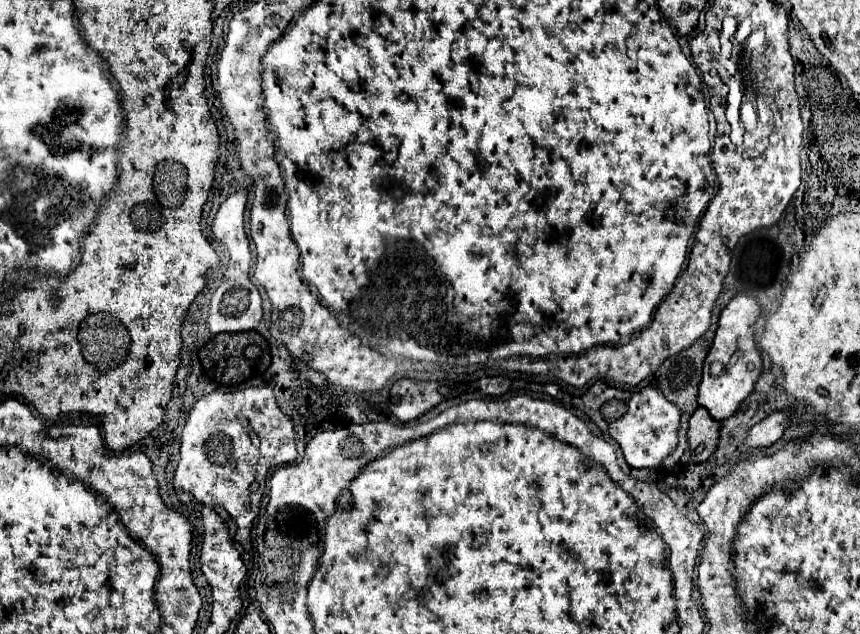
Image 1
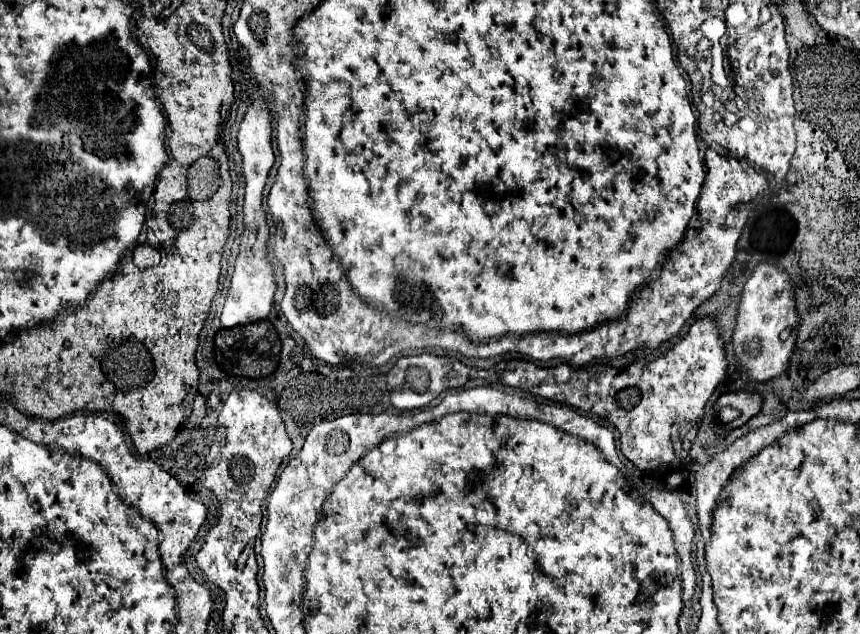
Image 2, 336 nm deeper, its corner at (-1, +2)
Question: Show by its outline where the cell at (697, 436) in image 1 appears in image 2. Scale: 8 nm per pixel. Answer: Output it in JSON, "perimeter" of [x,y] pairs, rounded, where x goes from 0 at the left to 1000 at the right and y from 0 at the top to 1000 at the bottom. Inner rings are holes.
{"perimeter":[[[847,618],[847,621],[840,621],[835,628],[835,634],[830,637],[830,650],[835,650],[842,640],[851,640],[851,644],[856,644],[860,650],[856,666],[851,669],[853,675],[860,675],[863,669],[867,669],[874,656],[879,656],[884,650],[886,631],[877,618]]]}

